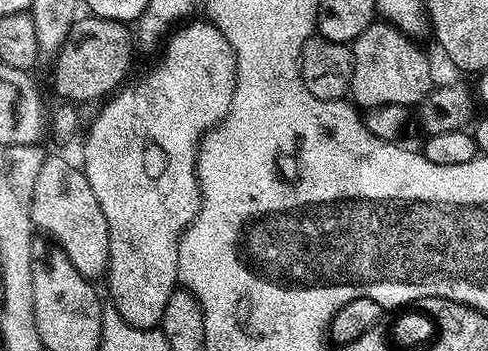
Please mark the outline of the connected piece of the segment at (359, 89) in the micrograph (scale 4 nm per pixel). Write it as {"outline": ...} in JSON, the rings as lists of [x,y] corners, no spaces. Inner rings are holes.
{"outline":[[[375,21],[353,40],[353,76],[351,99],[358,108],[372,109],[387,105],[416,108],[435,86],[433,67],[416,47],[414,40],[391,23]]]}

